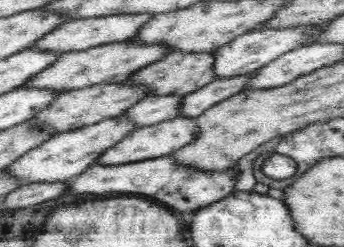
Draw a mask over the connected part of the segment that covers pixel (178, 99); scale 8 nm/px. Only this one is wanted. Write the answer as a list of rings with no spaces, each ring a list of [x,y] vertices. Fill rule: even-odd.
[[[151,94],[140,104],[133,105],[125,114],[129,114],[139,127],[143,127],[179,117],[183,113],[183,107],[185,107],[185,94]]]

